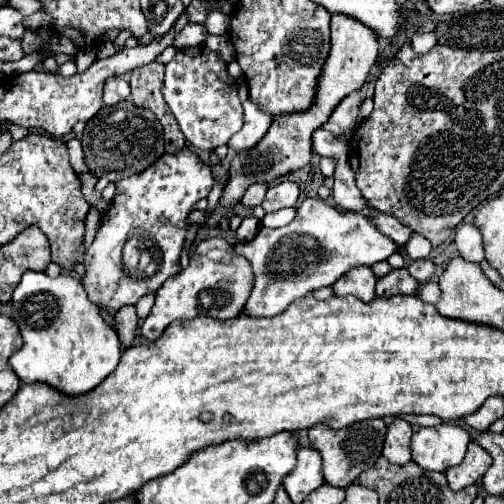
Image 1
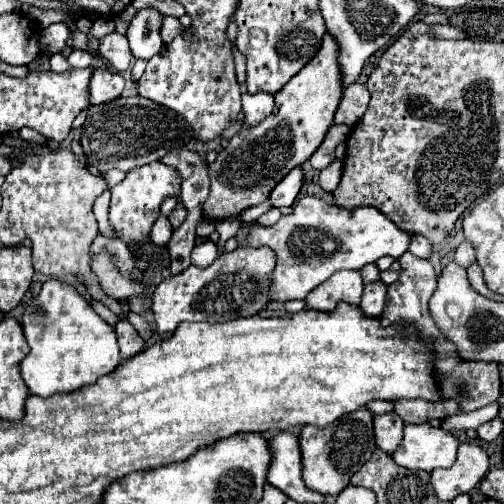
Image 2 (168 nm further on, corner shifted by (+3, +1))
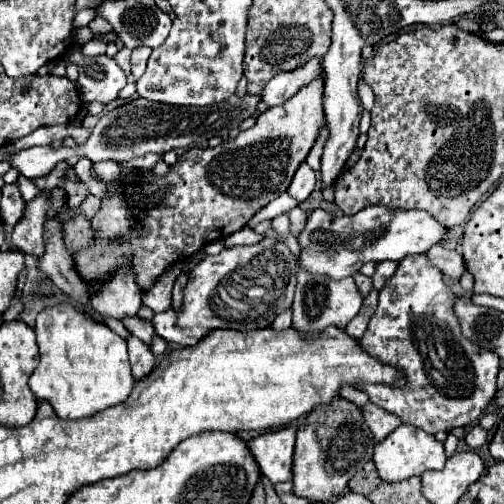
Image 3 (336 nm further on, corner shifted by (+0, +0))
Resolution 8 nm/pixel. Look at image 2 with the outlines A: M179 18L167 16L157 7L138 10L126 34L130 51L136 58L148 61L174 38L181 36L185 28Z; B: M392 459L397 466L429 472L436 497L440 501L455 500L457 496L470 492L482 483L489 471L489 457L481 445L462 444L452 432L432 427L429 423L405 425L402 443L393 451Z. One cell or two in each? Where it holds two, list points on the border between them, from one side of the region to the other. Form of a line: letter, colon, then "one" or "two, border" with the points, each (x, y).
A: two, border (164, 14), (160, 22), (160, 37), (165, 43)
B: two, border (461, 443), (457, 447), (455, 459), (448, 467), (435, 467), (429, 472)

